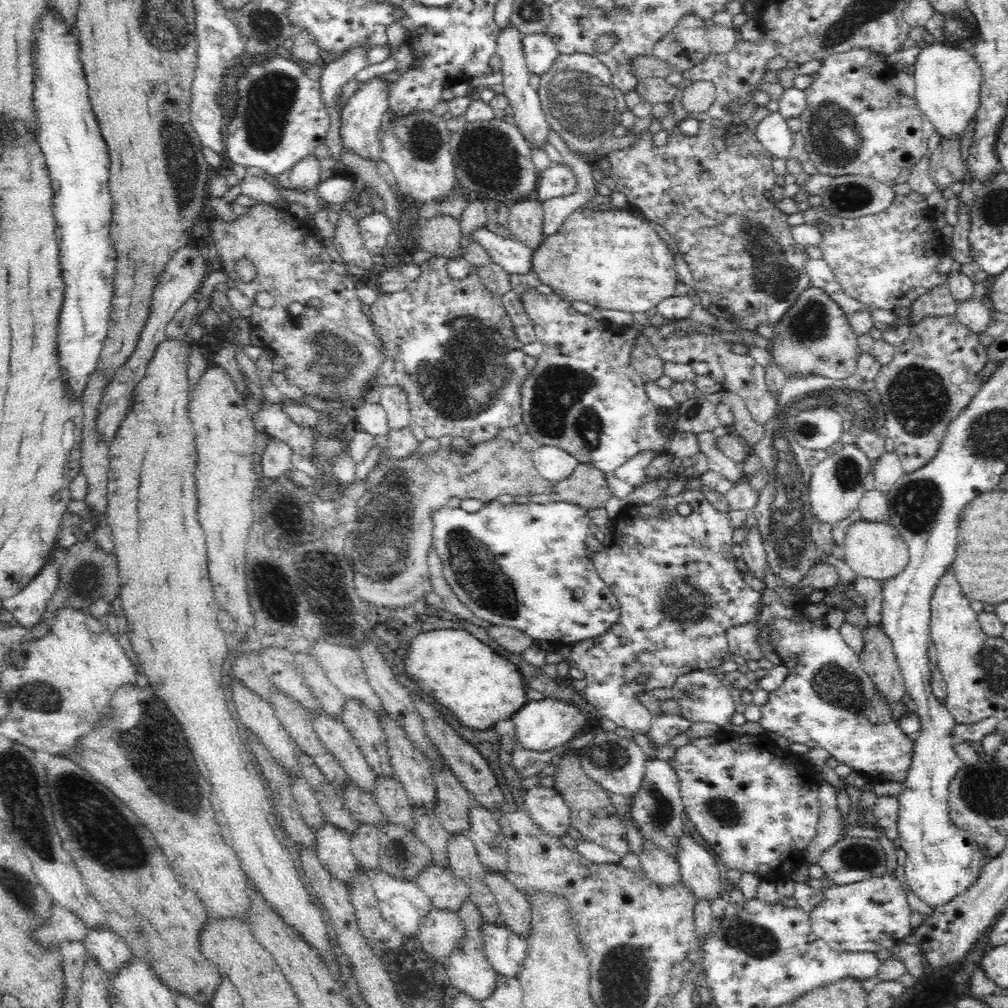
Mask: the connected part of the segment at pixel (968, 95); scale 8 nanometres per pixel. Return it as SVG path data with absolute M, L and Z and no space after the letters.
M930 43L919 52L914 65L914 97L918 108L930 119L942 140L961 140L981 104L979 92L983 73L972 50Z

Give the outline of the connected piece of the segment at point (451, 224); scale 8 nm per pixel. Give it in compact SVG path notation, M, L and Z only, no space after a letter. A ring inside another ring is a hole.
M438 214L438 216L428 219L422 228L416 232L418 236L415 242L417 242L417 246L419 246L420 249L430 252L433 256L442 256L447 259L462 257L464 249L459 248L459 244L465 237L462 234L460 224L461 220L459 218Z

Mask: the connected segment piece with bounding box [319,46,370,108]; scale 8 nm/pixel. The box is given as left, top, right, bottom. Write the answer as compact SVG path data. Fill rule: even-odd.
M358 46L350 48L342 56L336 58L322 66L319 83L321 86L321 101L326 108L330 108L336 100L336 96L341 94L342 86L352 80L362 68L368 66L367 53L370 48Z

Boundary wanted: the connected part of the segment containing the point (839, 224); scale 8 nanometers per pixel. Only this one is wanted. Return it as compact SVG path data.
M911 192L906 196L896 195L894 202L885 211L876 215L844 219L832 215L826 208L810 207L804 214L804 223L822 229L822 240L817 244L823 259L832 269L840 289L852 299L858 300L868 310L888 310L896 312L900 308L911 308L915 300L929 293L936 286L947 283L949 273L938 273L936 266L942 260L948 245L942 241L940 233L933 226L939 222L939 215L927 203L927 198Z

